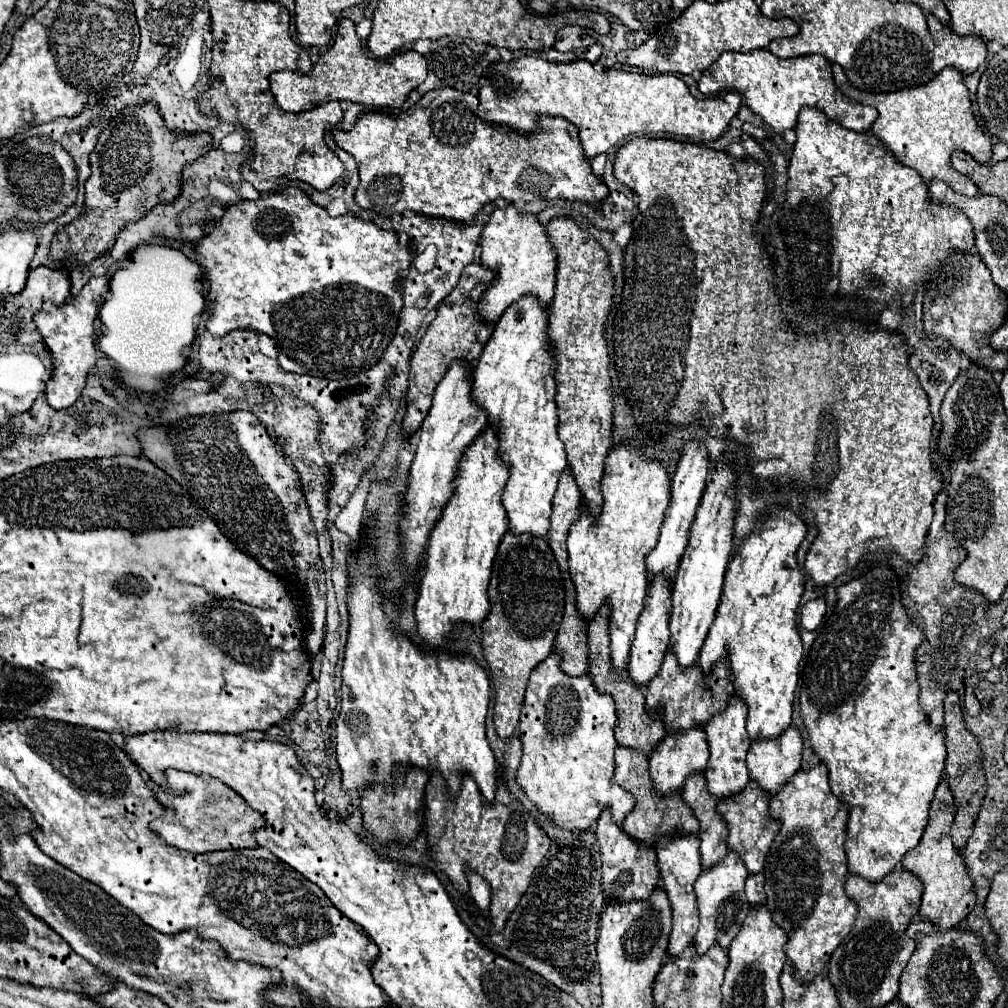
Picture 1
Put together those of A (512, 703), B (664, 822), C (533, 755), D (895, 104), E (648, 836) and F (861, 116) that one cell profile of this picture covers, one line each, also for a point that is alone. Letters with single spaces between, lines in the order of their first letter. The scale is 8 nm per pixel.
A
B E
C
D
F

